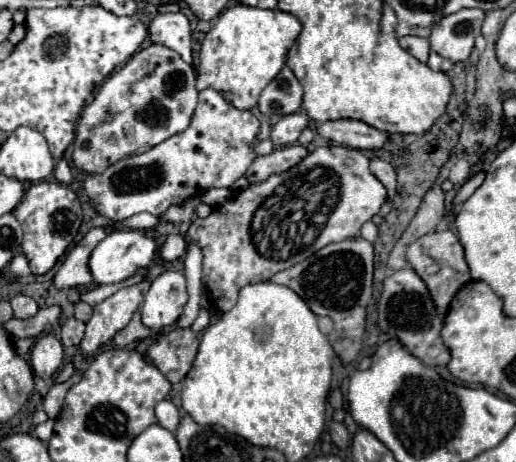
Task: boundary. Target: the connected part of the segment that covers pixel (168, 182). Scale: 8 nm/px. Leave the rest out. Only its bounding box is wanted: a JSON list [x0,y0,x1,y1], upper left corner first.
[83,89,259,221]

